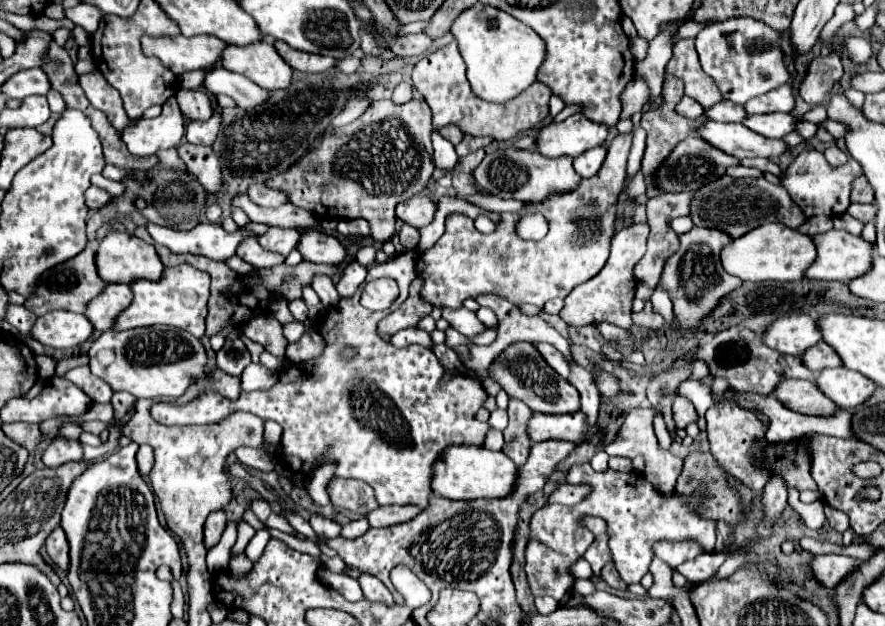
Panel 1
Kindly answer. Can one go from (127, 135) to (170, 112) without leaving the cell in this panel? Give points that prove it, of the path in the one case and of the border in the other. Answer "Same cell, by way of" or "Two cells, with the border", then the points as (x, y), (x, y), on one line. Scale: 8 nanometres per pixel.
Same cell, by way of (147, 133)

